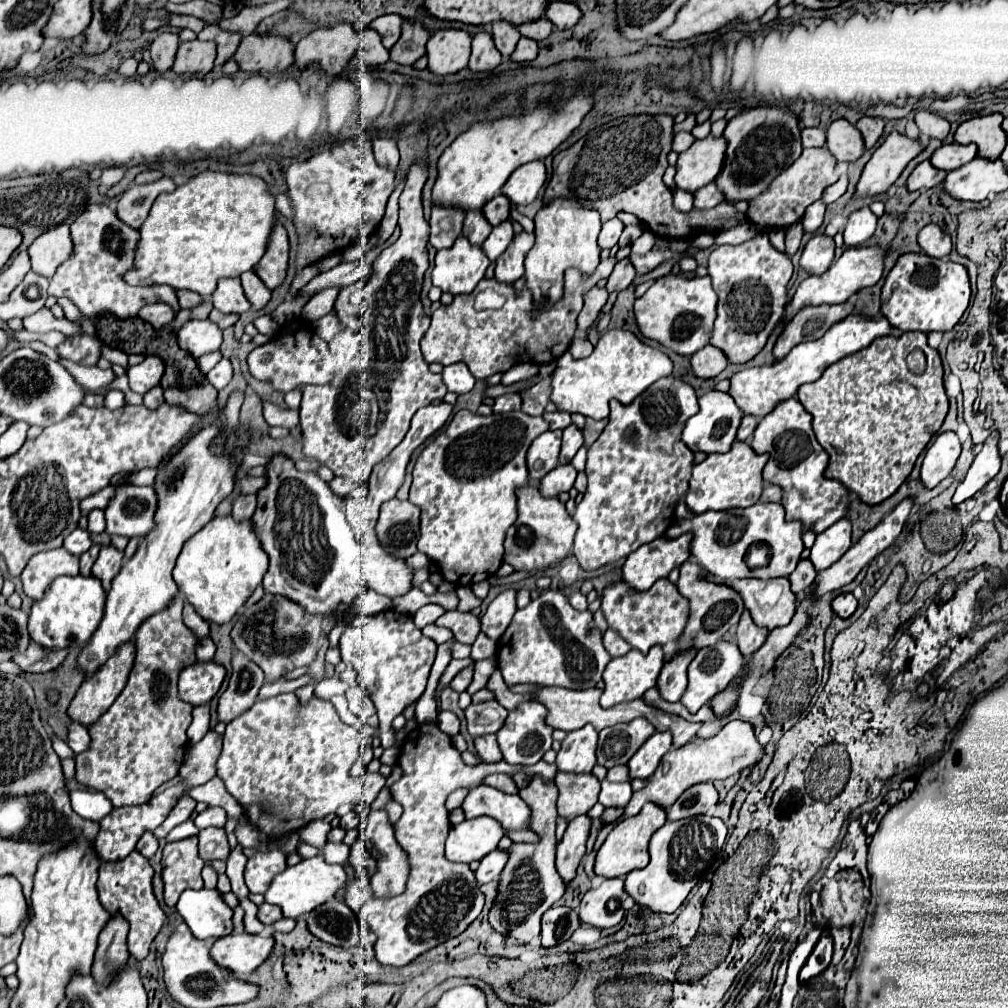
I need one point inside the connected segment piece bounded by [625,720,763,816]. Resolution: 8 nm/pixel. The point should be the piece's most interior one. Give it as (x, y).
(735, 747)

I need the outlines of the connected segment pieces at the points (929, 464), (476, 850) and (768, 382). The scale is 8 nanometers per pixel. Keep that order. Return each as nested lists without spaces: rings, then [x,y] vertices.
[[[945,432],[935,438],[931,448],[925,452],[921,466],[921,482],[927,490],[935,488],[955,466],[961,454],[961,442],[955,432]]]
[[[489,816],[463,820],[461,824],[449,830],[445,842],[445,858],[449,858],[449,862],[471,864],[475,860],[485,858],[485,854],[489,854],[491,850],[495,850],[501,838],[503,828]]]
[[[847,316],[845,320],[837,322],[823,338],[813,340],[813,342],[803,342],[797,344],[783,360],[773,362],[771,366],[759,366],[759,368],[745,368],[741,372],[737,372],[731,378],[731,388],[729,388],[729,396],[735,400],[735,404],[739,406],[739,410],[747,416],[755,416],[755,418],[763,418],[765,414],[769,414],[771,410],[775,410],[775,406],[783,400],[789,400],[797,394],[799,386],[815,382],[823,370],[827,366],[831,366],[833,362],[855,354],[857,350],[865,348],[867,344],[871,344],[875,338],[879,336],[887,336],[887,334],[895,334],[895,328],[891,328],[891,324],[883,318],[863,318],[863,316]]]

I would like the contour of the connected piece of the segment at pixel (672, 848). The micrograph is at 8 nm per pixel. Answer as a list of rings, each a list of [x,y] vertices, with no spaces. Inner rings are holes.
[[[695,816],[677,822],[667,822],[657,830],[649,842],[649,864],[625,876],[625,890],[635,904],[651,910],[653,914],[673,914],[693,886],[703,878],[707,868],[719,858],[727,836],[727,826],[715,816]]]

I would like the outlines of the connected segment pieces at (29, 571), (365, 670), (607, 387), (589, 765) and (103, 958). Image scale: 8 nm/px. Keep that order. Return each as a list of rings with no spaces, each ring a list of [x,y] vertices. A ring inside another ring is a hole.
[[[65,548],[39,552],[27,562],[21,574],[23,592],[29,598],[39,600],[43,598],[43,590],[51,584],[51,580],[55,580],[57,576],[77,576],[77,574],[79,574],[79,556],[69,554]]]
[[[383,610],[373,616],[357,616],[349,624],[345,624],[345,634],[341,634],[339,650],[343,662],[347,666],[351,664],[359,682],[371,694],[379,716],[381,746],[401,748],[401,742],[395,744],[395,730],[391,728],[391,722],[395,716],[403,714],[409,704],[417,702],[419,696],[425,692],[437,652],[435,642],[425,638],[421,630],[415,628],[411,616],[395,610]]]
[[[609,330],[599,338],[591,356],[575,360],[569,368],[555,370],[549,400],[557,406],[557,410],[603,420],[609,416],[609,402],[613,398],[621,404],[629,404],[653,382],[669,376],[671,370],[673,364],[661,350],[641,342],[629,330]]]
[[[591,724],[569,732],[561,742],[561,750],[557,752],[557,768],[569,774],[585,774],[595,766],[595,748],[597,748],[598,732]]]
[[[111,916],[107,926],[101,930],[93,962],[93,976],[99,982],[107,982],[115,968],[123,968],[123,964],[127,964],[127,932],[129,922],[123,916]]]

